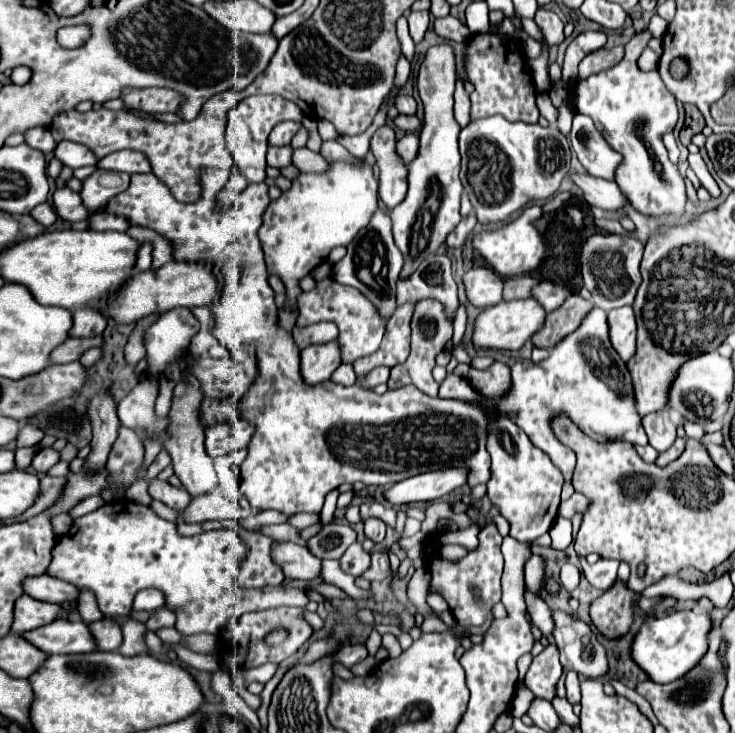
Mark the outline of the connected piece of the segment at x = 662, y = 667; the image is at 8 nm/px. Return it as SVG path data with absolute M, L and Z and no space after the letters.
M679 610L657 620L647 620L635 636L631 654L633 660L649 674L653 682L669 684L671 680L679 680L703 660L707 654L707 634L713 626L713 618L709 614L695 614L693 610Z

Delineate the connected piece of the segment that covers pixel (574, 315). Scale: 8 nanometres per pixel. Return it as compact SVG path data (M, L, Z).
M579 294L569 296L561 308L547 314L543 328L531 338L533 344L537 348L553 348L559 344L559 340L563 340L563 336L569 336L575 332L575 328L579 328L583 316L587 316L587 310L591 310L591 306L593 304Z

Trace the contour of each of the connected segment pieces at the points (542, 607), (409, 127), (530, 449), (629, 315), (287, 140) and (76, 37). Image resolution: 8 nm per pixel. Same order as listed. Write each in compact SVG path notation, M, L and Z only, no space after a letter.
M525 592L525 600L527 600L527 610L531 614L533 624L541 630L541 634L545 638L553 636L553 616L551 616L551 608L545 604L543 598L533 596L529 592Z
M399 116L395 120L395 124L401 130L405 130L405 132L417 132L417 130L421 130L421 120L417 116Z
M493 418L493 424L489 426L489 440L487 440L487 450L491 452L491 480L487 482L487 496L489 500L499 508L499 514L511 524L511 536L521 540L521 542L535 542L539 536L547 534L549 528L553 526L557 518L557 508L559 508L559 496L561 496L561 486L563 486L563 474L555 464L551 464L551 458L539 450L527 434L517 428L511 420L507 418Z
M623 306L609 312L609 336L619 352L619 356L627 362L635 356L635 314L631 306Z
M281 122L277 124L273 130L271 130L271 136L269 136L269 144L271 146L287 146L291 144L295 132L299 130L301 126L295 124L295 122Z
M79 25L59 29L56 38L58 43L65 48L77 48L89 36L91 36L91 28L86 25Z

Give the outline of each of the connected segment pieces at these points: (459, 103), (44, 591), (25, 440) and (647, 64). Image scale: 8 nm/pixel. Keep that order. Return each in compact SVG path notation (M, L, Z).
M463 78L457 80L455 90L455 120L459 122L461 128L469 124L469 94L463 90Z
M49 574L29 578L29 580L25 580L23 586L29 596L33 596L35 600L43 600L43 602L63 604L63 602L71 602L71 600L79 598L79 590L73 584L67 584Z
M25 424L19 432L19 438L17 438L17 446L37 446L41 440L43 440L45 432L35 426L35 424Z
M643 50L643 54L641 54L641 68L643 70L657 68L657 62L659 62L659 54L655 50Z

